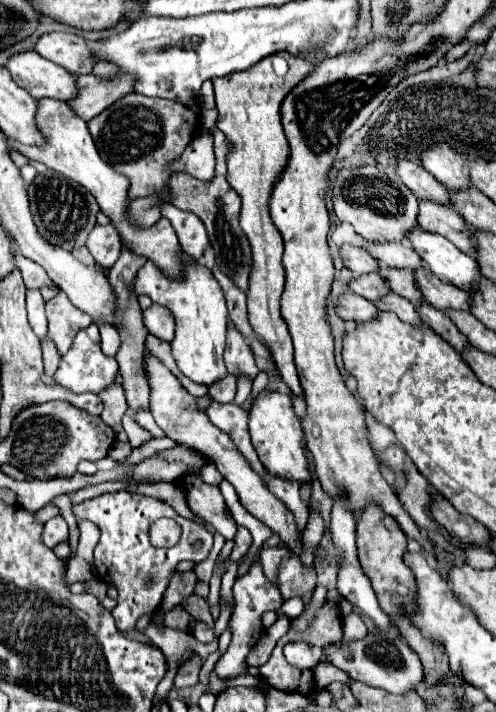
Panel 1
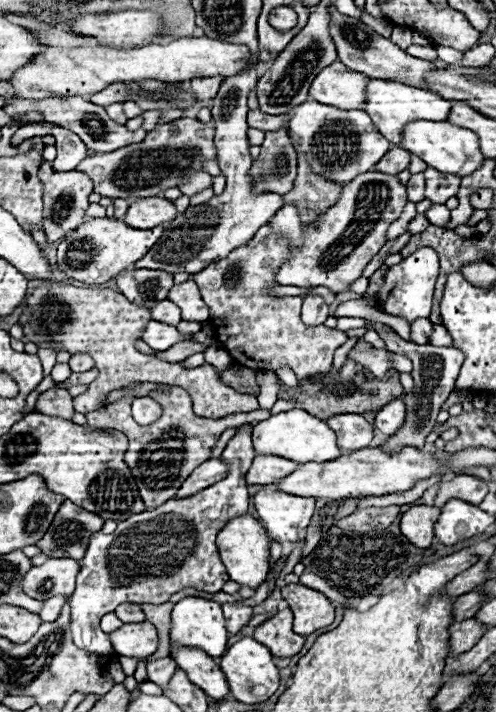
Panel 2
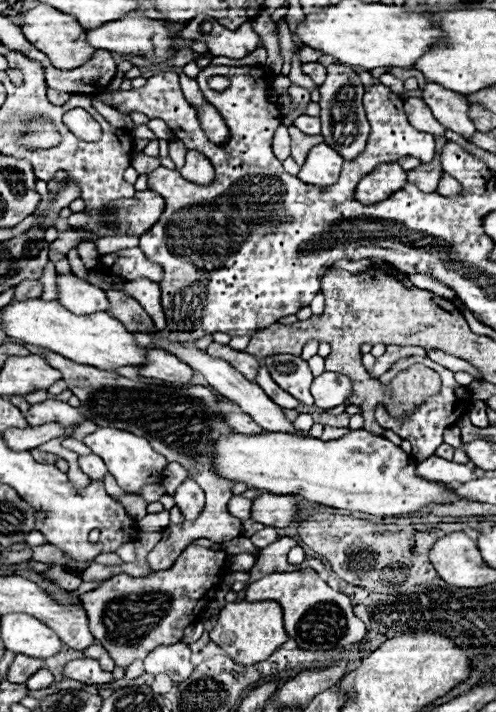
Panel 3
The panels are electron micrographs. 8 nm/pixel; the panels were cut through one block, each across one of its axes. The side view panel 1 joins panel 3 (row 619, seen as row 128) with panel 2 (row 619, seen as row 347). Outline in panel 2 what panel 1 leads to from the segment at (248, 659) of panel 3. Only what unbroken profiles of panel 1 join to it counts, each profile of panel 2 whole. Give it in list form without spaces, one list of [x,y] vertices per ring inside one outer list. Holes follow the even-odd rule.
[[[288,608],[278,610],[276,616],[256,626],[254,640],[264,644],[276,658],[290,658],[298,654],[306,642],[304,636],[292,630],[292,612]]]

